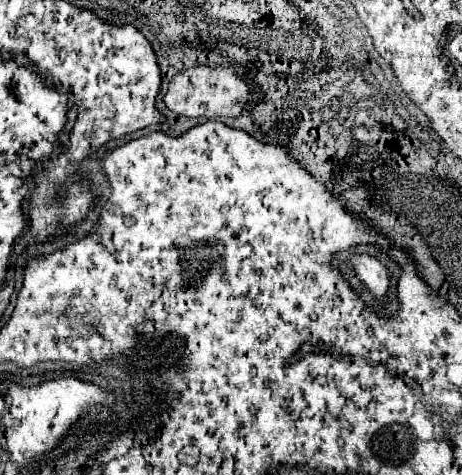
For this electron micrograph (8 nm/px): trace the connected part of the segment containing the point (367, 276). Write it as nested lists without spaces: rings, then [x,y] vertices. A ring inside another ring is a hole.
[[[356,255],[352,259],[352,265],[354,265],[354,271],[356,271],[358,279],[370,289],[370,293],[380,303],[386,303],[386,291],[390,287],[388,269],[378,259],[372,259],[368,255]]]

